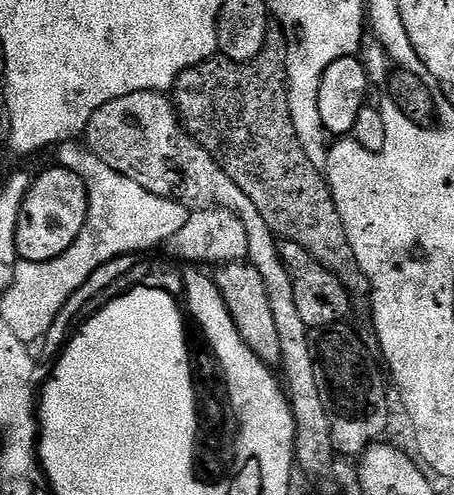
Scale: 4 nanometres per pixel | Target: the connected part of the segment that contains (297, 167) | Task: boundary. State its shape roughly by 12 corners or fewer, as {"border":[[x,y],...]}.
{"border":[[288,39],[176,79],[184,130],[275,235],[368,287],[288,100]]}

